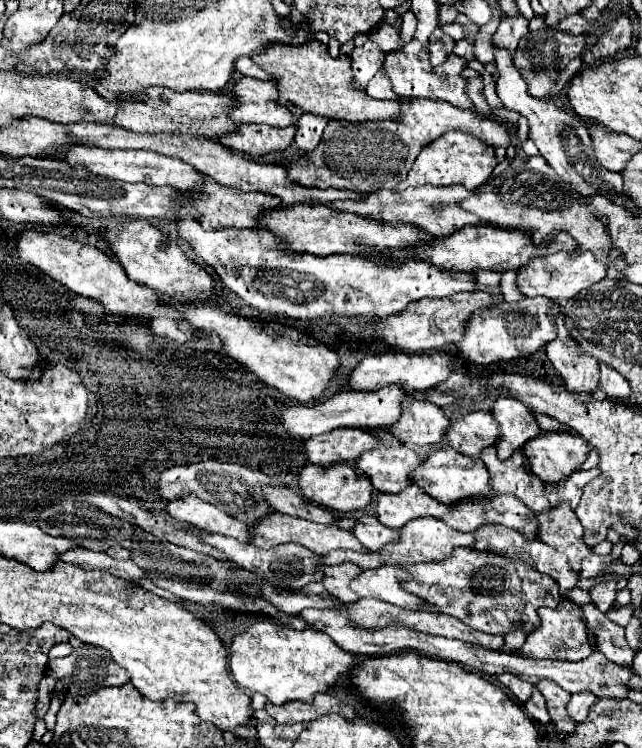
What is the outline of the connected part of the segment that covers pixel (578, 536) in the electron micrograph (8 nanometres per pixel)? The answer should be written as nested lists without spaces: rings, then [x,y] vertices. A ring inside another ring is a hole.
[[[559,503],[547,513],[537,513],[537,539],[565,553],[569,565],[581,571],[581,561],[591,553],[583,541],[583,525],[571,511],[569,503]]]

